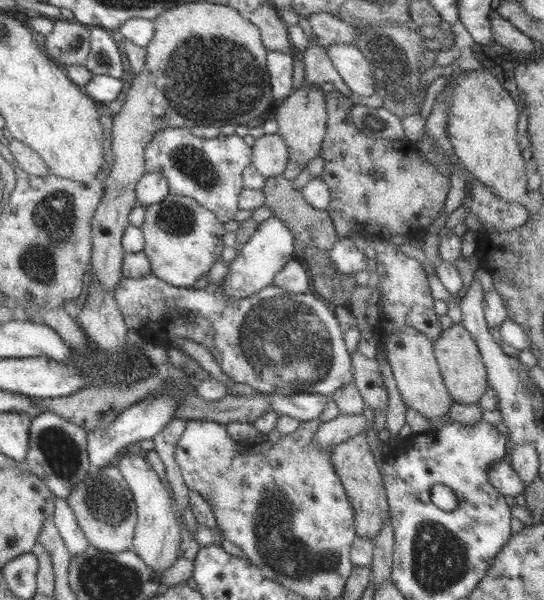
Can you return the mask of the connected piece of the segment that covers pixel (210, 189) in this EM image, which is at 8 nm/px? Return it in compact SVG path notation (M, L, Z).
M174 127L160 129L144 148L144 171L160 173L167 182L168 192L171 195L190 197L208 212L212 213L220 224L233 220L234 214L239 210L237 198L243 189L242 173L246 165L251 164L251 147L239 135L218 134L216 137L204 139L194 137L190 128Z

